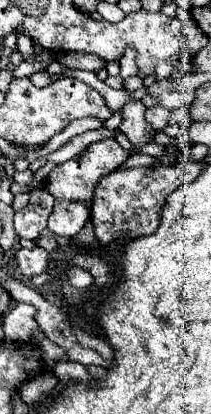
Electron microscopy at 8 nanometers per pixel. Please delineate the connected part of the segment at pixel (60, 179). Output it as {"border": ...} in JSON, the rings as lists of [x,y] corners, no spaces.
{"border":[[[103,139],[103,141],[91,143],[79,157],[57,165],[57,167],[45,177],[43,189],[45,189],[49,195],[53,195],[55,201],[77,201],[77,203],[85,203],[87,207],[91,207],[95,183],[97,183],[103,175],[107,175],[107,173],[111,173],[111,171],[117,171],[117,169],[127,161],[127,157],[129,157],[127,151],[125,151],[115,139]]]}

